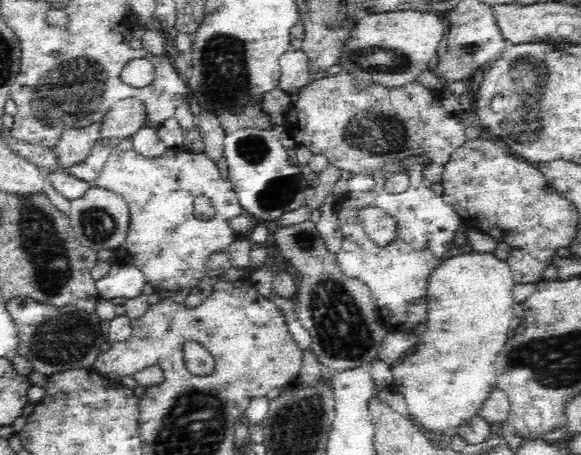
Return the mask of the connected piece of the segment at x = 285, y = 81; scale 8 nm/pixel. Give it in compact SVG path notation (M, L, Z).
M288 49L282 53L279 63L281 64L280 89L291 94L308 85L310 72L307 72L307 56L302 49Z

